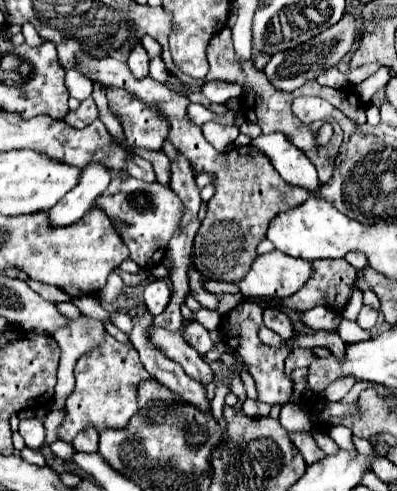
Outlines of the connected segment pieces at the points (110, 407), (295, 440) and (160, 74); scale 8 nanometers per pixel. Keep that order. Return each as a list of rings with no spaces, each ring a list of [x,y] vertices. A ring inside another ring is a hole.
[[[106,334],[100,346],[92,348],[76,362],[76,386],[66,402],[68,418],[60,426],[60,438],[64,442],[72,442],[80,428],[84,430],[88,426],[94,426],[98,432],[104,428],[124,428],[138,408],[136,386],[148,378],[150,374],[140,364],[136,350]]]
[[[292,434],[290,436],[292,444],[300,450],[300,454],[304,456],[306,464],[316,464],[320,462],[320,458],[324,458],[326,454],[320,450],[320,446],[314,442],[314,438],[310,434]]]
[[[152,58],[152,60],[150,60],[150,78],[158,80],[158,82],[166,82],[168,76],[170,76],[170,74],[168,74],[168,70],[164,68],[162,58]]]

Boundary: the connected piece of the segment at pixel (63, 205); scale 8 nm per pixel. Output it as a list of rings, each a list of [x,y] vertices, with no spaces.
[[[88,162],[80,170],[80,180],[54,208],[50,208],[52,226],[68,226],[78,222],[112,182],[112,168],[104,162]]]

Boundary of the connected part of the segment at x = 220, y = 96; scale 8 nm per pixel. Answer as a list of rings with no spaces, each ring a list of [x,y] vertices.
[[[214,80],[214,82],[206,82],[202,86],[202,94],[214,102],[214,104],[224,104],[226,100],[230,98],[242,98],[242,88],[238,84],[230,84],[230,82],[220,82],[220,80]]]

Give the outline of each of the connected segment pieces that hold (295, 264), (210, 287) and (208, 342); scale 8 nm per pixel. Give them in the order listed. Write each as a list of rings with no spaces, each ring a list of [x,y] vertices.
[[[282,252],[256,256],[248,274],[236,282],[246,298],[288,298],[298,292],[312,274],[308,260],[296,260]]]
[[[208,280],[206,282],[206,290],[208,292],[212,292],[212,294],[224,294],[224,292],[238,292],[238,288],[234,286],[234,284],[228,284],[228,282],[212,282],[212,280]]]
[[[188,324],[184,328],[184,340],[192,348],[196,348],[196,352],[201,355],[205,355],[212,348],[212,344],[214,344],[210,334],[208,334],[208,330],[204,326],[200,326],[200,324]]]

